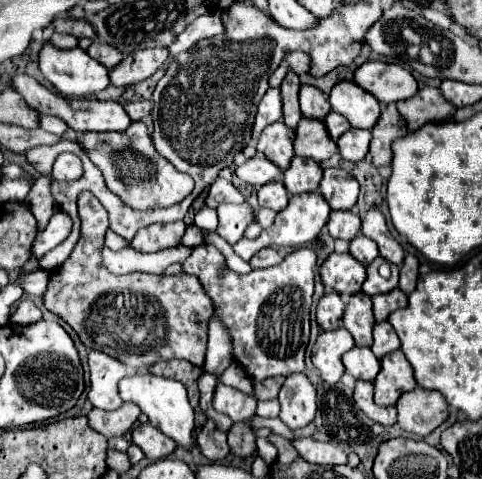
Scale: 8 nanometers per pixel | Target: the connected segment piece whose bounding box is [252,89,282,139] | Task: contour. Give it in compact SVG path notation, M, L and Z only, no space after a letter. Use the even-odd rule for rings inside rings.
M268 89L264 99L258 105L258 113L256 113L252 135L258 139L266 125L272 125L274 121L280 121L280 119L282 119L282 97L280 97L280 91L278 89Z

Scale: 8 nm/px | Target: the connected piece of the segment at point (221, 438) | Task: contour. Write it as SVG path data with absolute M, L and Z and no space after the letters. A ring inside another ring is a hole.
M212 421L204 423L204 429L198 433L196 439L198 439L200 453L212 463L226 459L230 453L230 447L226 443L226 433L216 429L216 425Z

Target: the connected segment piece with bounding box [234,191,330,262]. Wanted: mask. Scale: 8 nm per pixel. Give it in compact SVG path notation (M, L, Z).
M318 191L292 197L290 203L288 203L288 207L276 215L276 221L272 223L270 229L264 229L260 237L256 239L246 239L246 237L242 237L242 239L234 245L234 251L236 251L242 259L249 262L254 256L254 253L257 253L258 249L262 249L262 247L270 247L270 245L302 247L302 245L306 245L306 243L310 243L310 241L314 241L314 239L318 237L318 233L322 231L322 227L324 227L326 221L328 221L328 215L330 215L330 207L326 205L326 199L322 199L322 195L320 195Z

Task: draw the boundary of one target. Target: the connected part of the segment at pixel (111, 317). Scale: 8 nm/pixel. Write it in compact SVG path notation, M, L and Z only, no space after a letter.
M84 191L78 197L82 219L80 241L62 269L52 271L42 303L48 311L64 319L88 349L102 351L134 369L150 367L158 361L186 359L202 367L208 341L208 321L214 313L212 301L194 275L150 275L128 273L114 275L102 263L104 233L108 231L108 213L100 201Z

